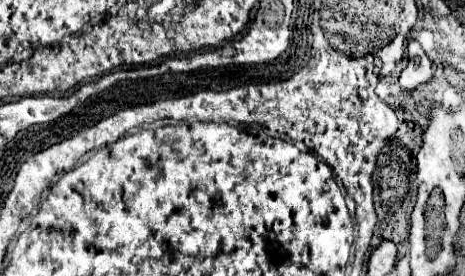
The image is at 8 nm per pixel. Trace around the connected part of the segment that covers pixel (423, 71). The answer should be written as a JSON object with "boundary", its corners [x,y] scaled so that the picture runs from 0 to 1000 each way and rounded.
{"boundary":[[[892,141],[880,149],[875,199],[880,199],[880,221],[875,221],[875,243],[862,257],[858,308],[867,322],[888,322],[888,315],[923,293],[931,272],[931,250],[927,250],[923,207],[914,199],[914,185],[905,178],[905,163]]]}

